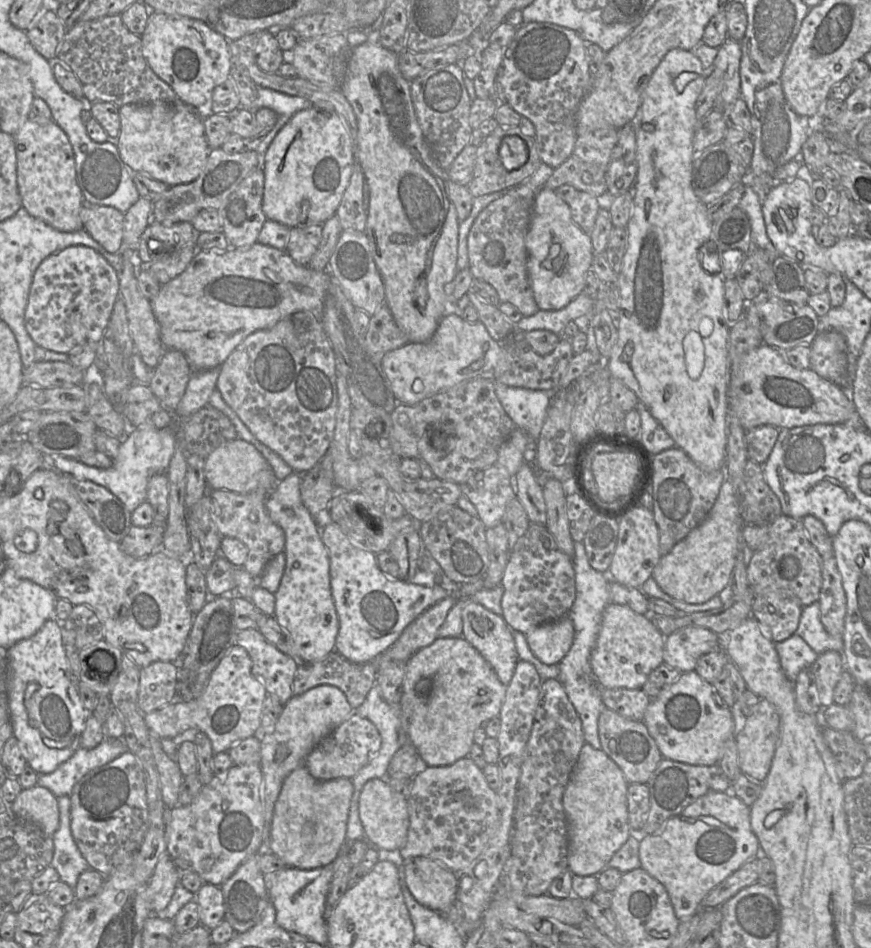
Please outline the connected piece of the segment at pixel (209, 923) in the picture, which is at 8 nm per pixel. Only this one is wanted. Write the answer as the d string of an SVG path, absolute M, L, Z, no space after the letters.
M204 883L195 894L199 905L200 925L210 931L225 920L224 900L220 887Z

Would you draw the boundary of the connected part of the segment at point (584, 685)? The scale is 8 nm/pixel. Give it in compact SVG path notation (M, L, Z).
M574 542L572 562L575 571L575 601L568 613L574 626L574 640L567 655L559 663L558 681L562 684L570 702L580 717L585 742L595 749L602 750L598 735L598 719L606 708L601 697L601 684L592 671L590 658L601 628L602 614L612 603L608 588L608 573L594 570L588 562L585 547L581 542Z

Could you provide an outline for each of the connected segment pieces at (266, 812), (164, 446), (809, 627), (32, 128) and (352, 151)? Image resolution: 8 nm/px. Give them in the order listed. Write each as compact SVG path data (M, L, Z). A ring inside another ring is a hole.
M321 684L302 694L293 695L284 705L274 729L263 733L260 727L255 736L260 741L260 767L263 776L261 802L263 806L264 830L263 850L269 851L269 836L275 802L287 775L294 769L305 766L311 750L347 717L353 713L345 694L333 685Z
M176 426L160 430L152 428L130 429L121 439L118 455L113 459L110 468L102 469L88 466L77 459L62 455L45 456L45 467L54 468L59 472L70 475L79 481L91 481L107 488L127 508L133 512L139 505L147 501L147 484L154 474L165 474L176 446Z
M814 602L802 608L801 617L796 633L818 655L828 650L843 653L842 638L835 638L828 634L820 620L820 608L818 602Z
M32 118L11 136L16 148L17 186L22 207L58 231L82 229L84 198L76 179L74 152L65 132L52 119Z
M311 105L309 108L298 111L279 130L263 157L262 209L265 216L289 228L299 225L323 225L336 214L355 165L356 147L352 143L344 122L334 110Z

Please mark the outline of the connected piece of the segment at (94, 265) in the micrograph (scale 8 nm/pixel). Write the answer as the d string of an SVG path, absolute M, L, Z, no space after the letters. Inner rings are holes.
M69 246L44 259L36 269L24 314L26 330L36 346L57 353L68 354L77 346L99 345L119 297L116 270L94 249Z

